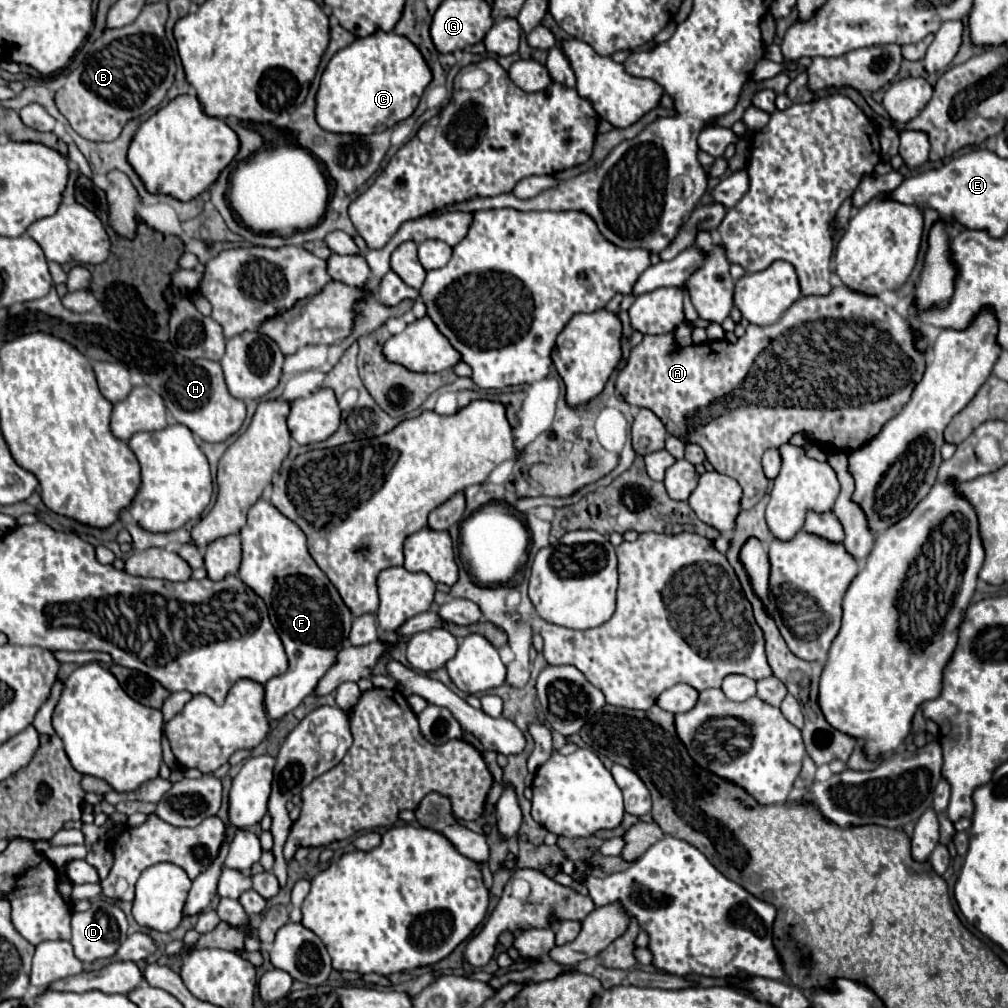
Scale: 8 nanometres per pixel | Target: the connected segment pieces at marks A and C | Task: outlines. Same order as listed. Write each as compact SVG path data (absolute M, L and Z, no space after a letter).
M839 285L833 287L829 295L801 297L773 325L749 325L747 333L735 343L721 339L677 347L671 333L645 335L643 341L631 349L627 365L617 375L615 387L631 407L651 409L671 435L683 443L701 445L715 471L733 477L741 485L741 509L751 509L767 493L769 485L761 467L765 449L779 447L787 443L791 435L803 433L825 453L857 451L879 433L887 419L905 407L923 377L925 359L927 353L915 347L913 323L907 317L901 317L875 295Z
M375 31L373 35L355 39L331 57L315 97L315 119L319 127L331 133L379 133L407 119L417 109L429 83L431 71L407 37L393 31Z

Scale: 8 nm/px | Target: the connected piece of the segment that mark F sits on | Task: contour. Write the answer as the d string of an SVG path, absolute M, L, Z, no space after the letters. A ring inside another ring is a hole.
M257 499L249 509L245 529L241 529L239 535L245 547L239 577L267 603L271 623L275 625L289 657L289 669L265 683L265 713L271 721L277 721L313 693L319 679L335 663L337 651L349 645L347 637L353 617L341 601L335 585L309 555L305 533L273 503Z

